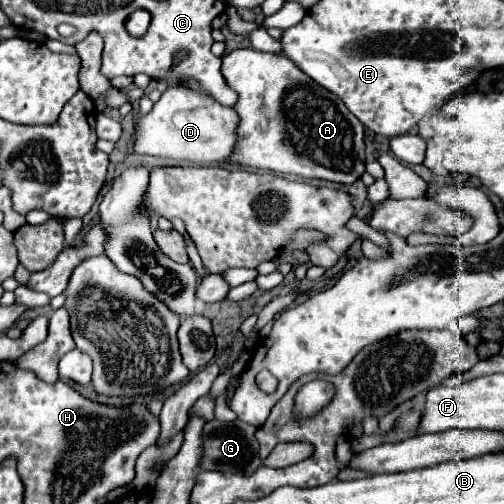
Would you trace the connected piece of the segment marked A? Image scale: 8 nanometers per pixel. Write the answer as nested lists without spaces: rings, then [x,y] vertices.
[[[234,49],[234,51],[226,53],[224,59],[222,59],[222,75],[224,75],[226,85],[238,93],[238,101],[234,105],[234,109],[240,117],[240,123],[238,123],[238,129],[236,129],[238,141],[234,145],[234,153],[230,157],[230,163],[242,165],[242,167],[270,169],[270,171],[276,171],[276,173],[300,175],[300,177],[306,177],[306,179],[326,179],[326,181],[334,181],[334,183],[352,183],[352,181],[362,177],[362,173],[364,173],[364,125],[346,109],[346,105],[342,103],[340,97],[334,97],[334,93],[330,93],[328,89],[322,89],[322,85],[318,85],[316,81],[310,81],[310,77],[306,77],[306,73],[302,73],[302,69],[298,69],[298,65],[290,63],[290,59],[286,55],[262,53],[262,51],[254,51],[254,49]]]

